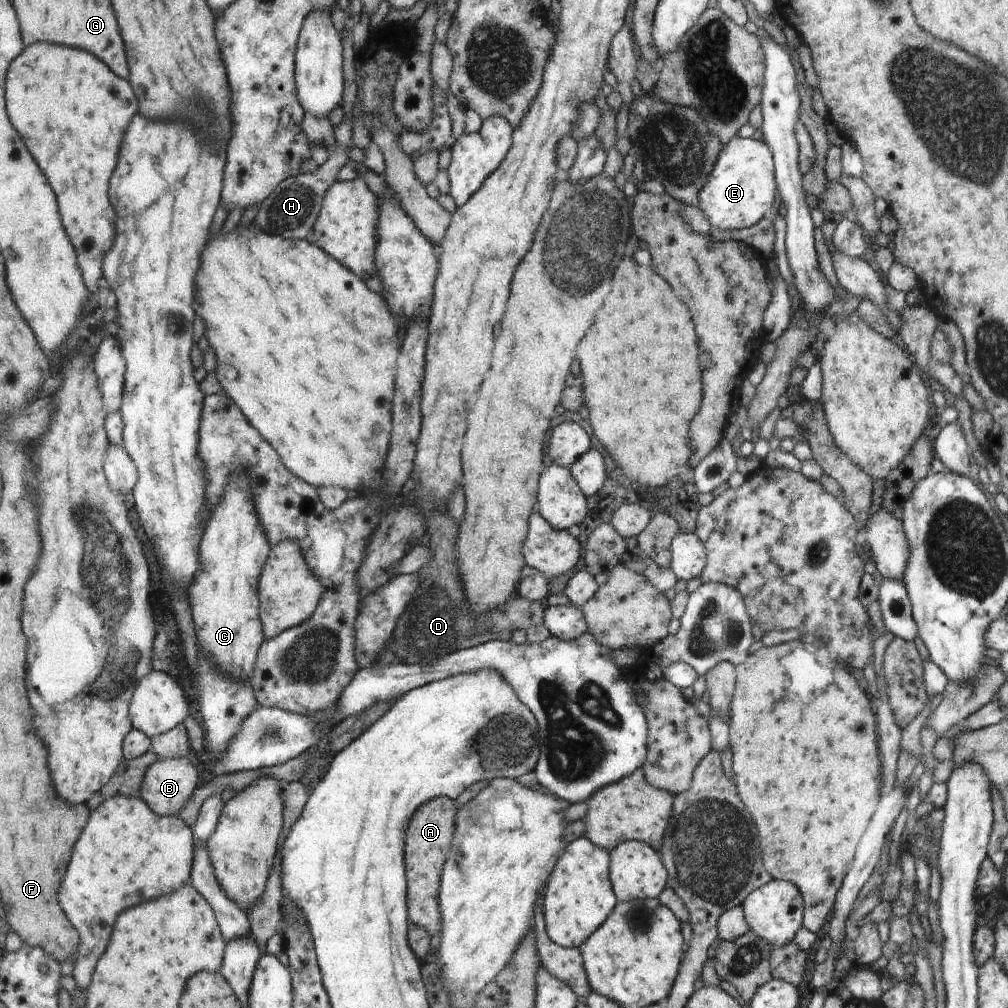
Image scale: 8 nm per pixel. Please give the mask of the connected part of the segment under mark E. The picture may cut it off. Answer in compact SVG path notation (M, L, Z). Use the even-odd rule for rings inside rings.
M740 137L727 142L718 155L713 171L698 193L699 208L710 226L720 230L750 228L762 220L766 210L776 198L774 167L769 146L764 141L746 140Z

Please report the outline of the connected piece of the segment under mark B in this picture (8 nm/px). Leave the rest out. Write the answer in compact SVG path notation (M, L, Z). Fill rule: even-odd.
M195 758L160 759L148 769L144 800L159 816L180 815L200 784Z

